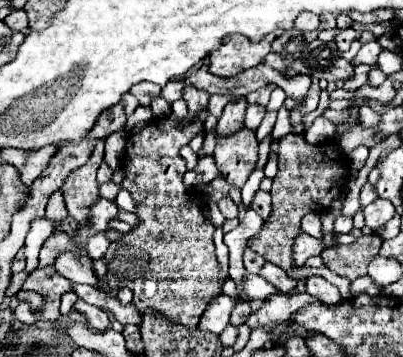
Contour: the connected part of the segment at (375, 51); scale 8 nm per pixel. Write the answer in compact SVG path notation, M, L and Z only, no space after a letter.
M369 42L369 44L363 44L361 50L357 52L357 56L353 58L353 66L359 66L359 64L377 64L377 56L381 52L381 46L379 42Z

